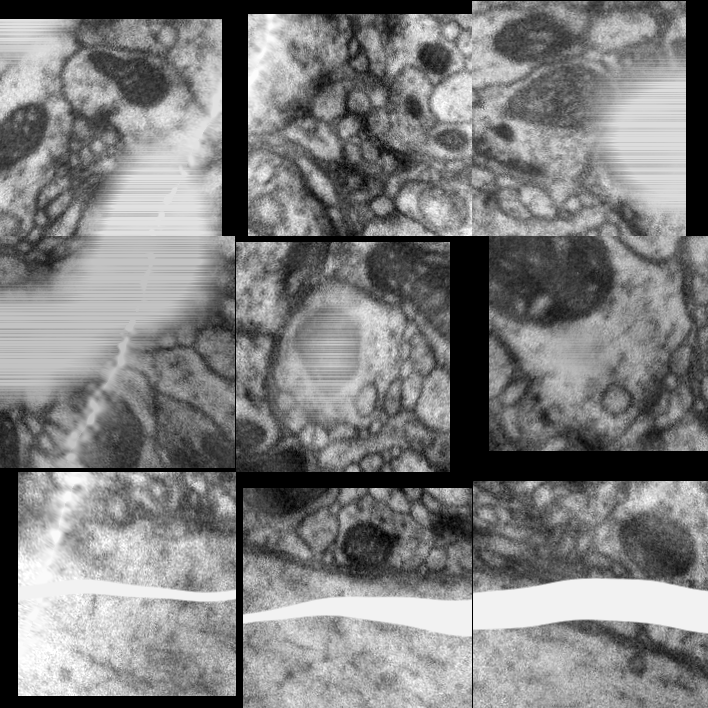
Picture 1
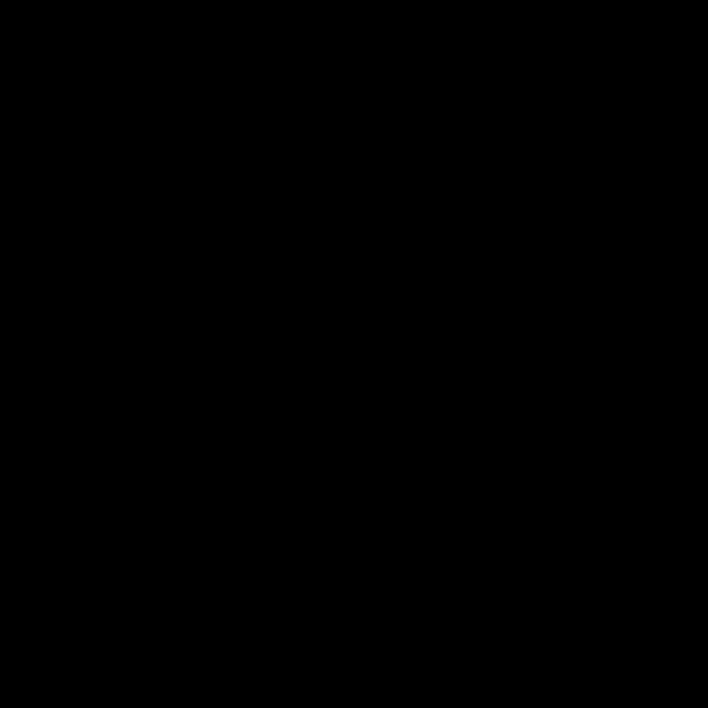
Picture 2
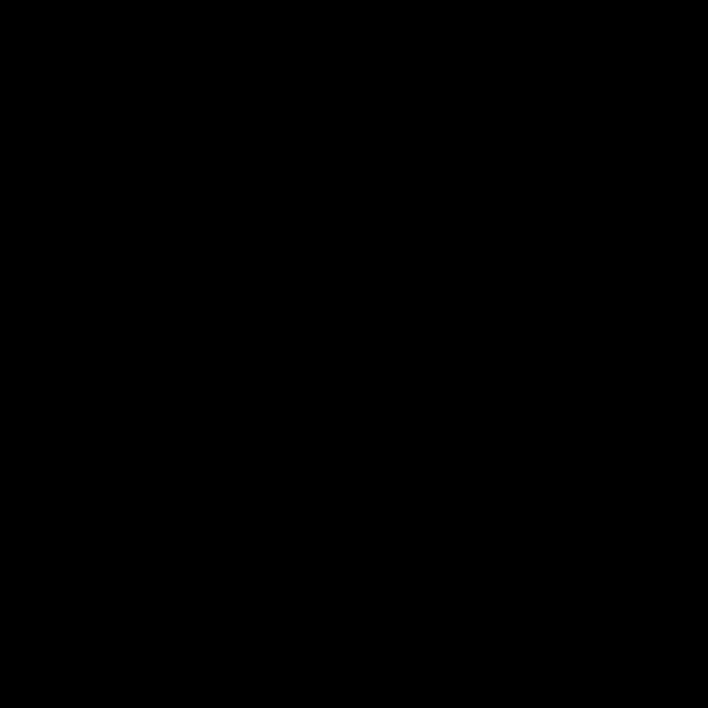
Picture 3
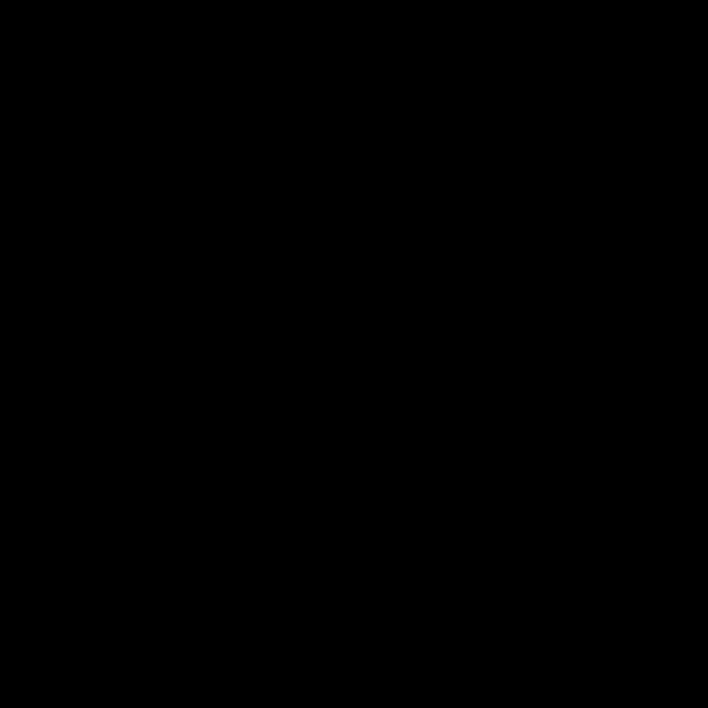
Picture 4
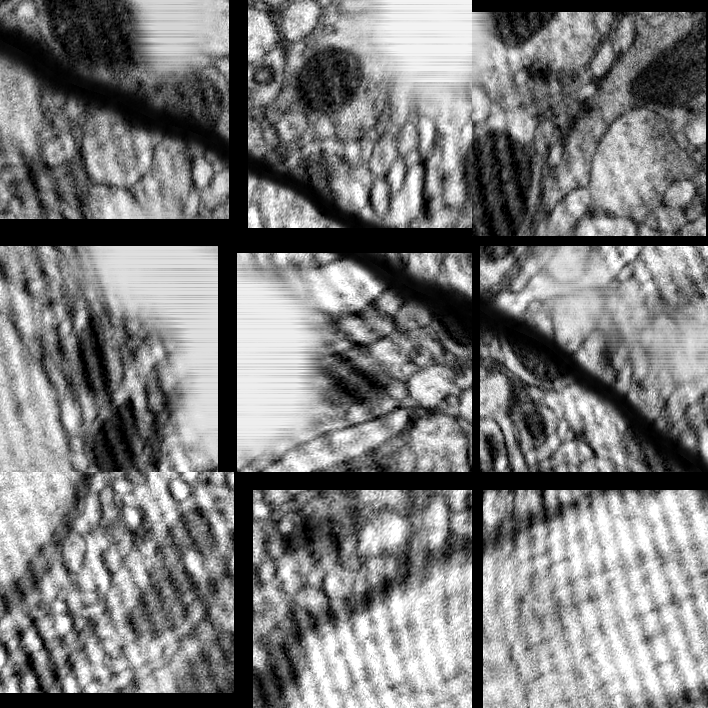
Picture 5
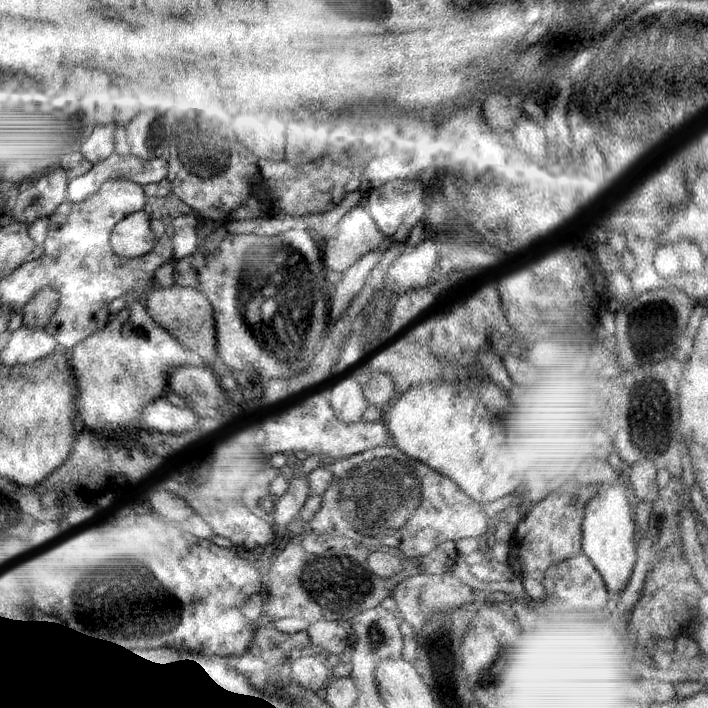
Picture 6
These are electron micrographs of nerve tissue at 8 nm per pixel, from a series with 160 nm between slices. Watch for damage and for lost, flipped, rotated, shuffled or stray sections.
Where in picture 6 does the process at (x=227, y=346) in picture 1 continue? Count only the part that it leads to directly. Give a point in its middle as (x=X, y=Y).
(x=185, y=313)

